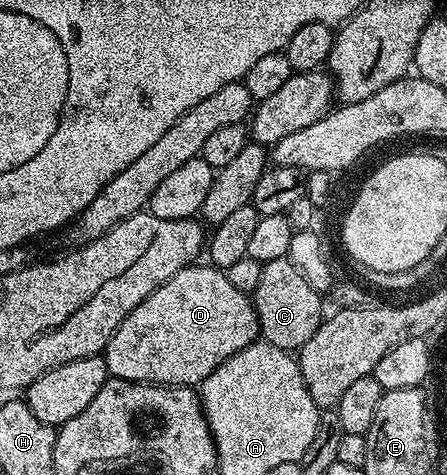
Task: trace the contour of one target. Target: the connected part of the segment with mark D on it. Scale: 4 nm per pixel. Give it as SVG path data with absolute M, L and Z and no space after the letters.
M195 263L172 275L122 320L104 350L106 371L125 381L198 387L220 363L259 337L253 300L236 291L223 270Z

